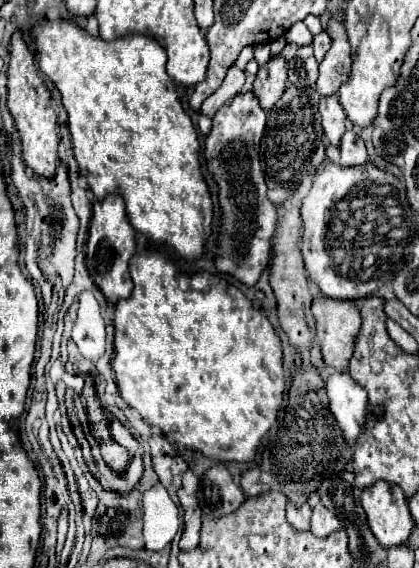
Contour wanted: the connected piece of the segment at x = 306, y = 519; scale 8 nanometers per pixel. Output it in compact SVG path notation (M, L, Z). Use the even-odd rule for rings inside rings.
M287 504L287 522L295 528L295 530L309 530L309 522L311 522L311 506L303 504L303 506L295 506L295 504Z

